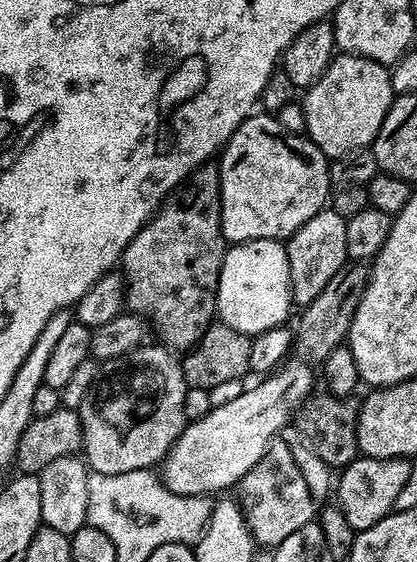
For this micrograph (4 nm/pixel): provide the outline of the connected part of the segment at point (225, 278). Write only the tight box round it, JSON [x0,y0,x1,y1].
[215,240,293,336]

